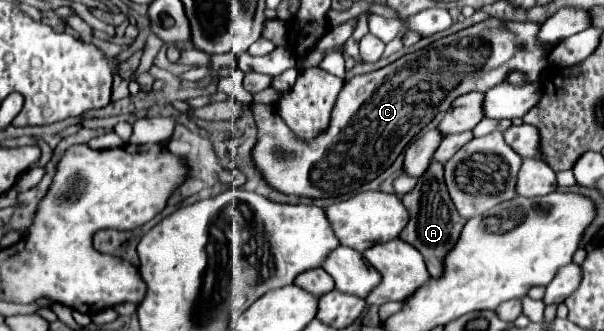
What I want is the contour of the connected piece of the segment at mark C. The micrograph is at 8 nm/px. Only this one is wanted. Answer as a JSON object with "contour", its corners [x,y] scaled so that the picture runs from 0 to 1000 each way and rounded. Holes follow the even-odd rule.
{"contour":[[[813,54],[720,121],[714,133],[714,175],[710,145],[700,145],[631,211],[584,230],[561,278],[551,326],[551,375],[515,429],[488,423],[449,320],[422,314],[425,429],[416,453],[416,483],[422,508],[429,508],[435,544],[459,580],[505,598],[561,598],[584,586],[637,520],[697,387],[704,387],[724,338],[737,338],[757,290],[783,272],[806,278],[829,254],[846,211],[863,211],[879,248],[892,248],[909,193],[902,181],[902,151],[889,133],[889,97],[892,73],[882,66],[833,73]],[[813,139],[843,145],[849,163],[836,169],[833,187],[820,187]],[[459,447],[478,459],[482,477],[459,477]]]}

